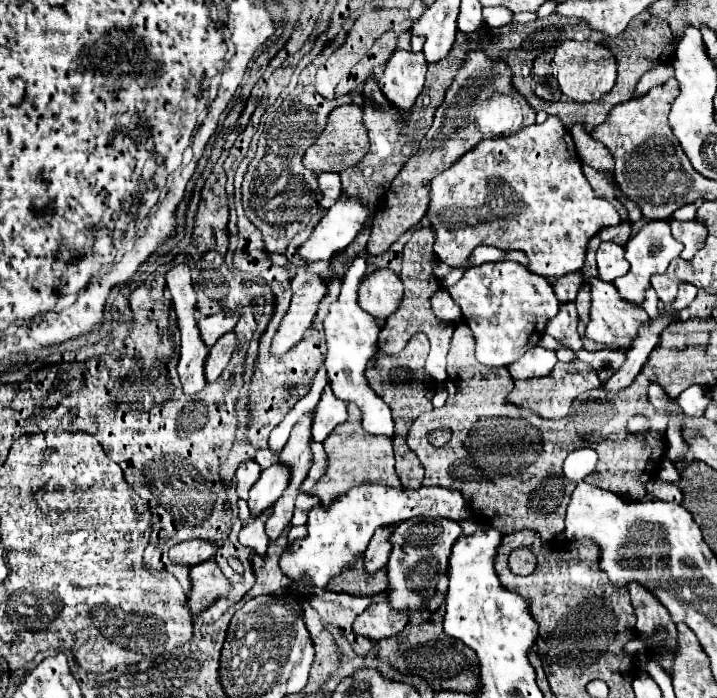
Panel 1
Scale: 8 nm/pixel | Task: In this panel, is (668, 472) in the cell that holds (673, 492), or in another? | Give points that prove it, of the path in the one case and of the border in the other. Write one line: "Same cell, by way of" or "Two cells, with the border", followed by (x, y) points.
Two cells, with the border (656, 476), (661, 480), (664, 480), (665, 482), (670, 482), (671, 484), (678, 483)

